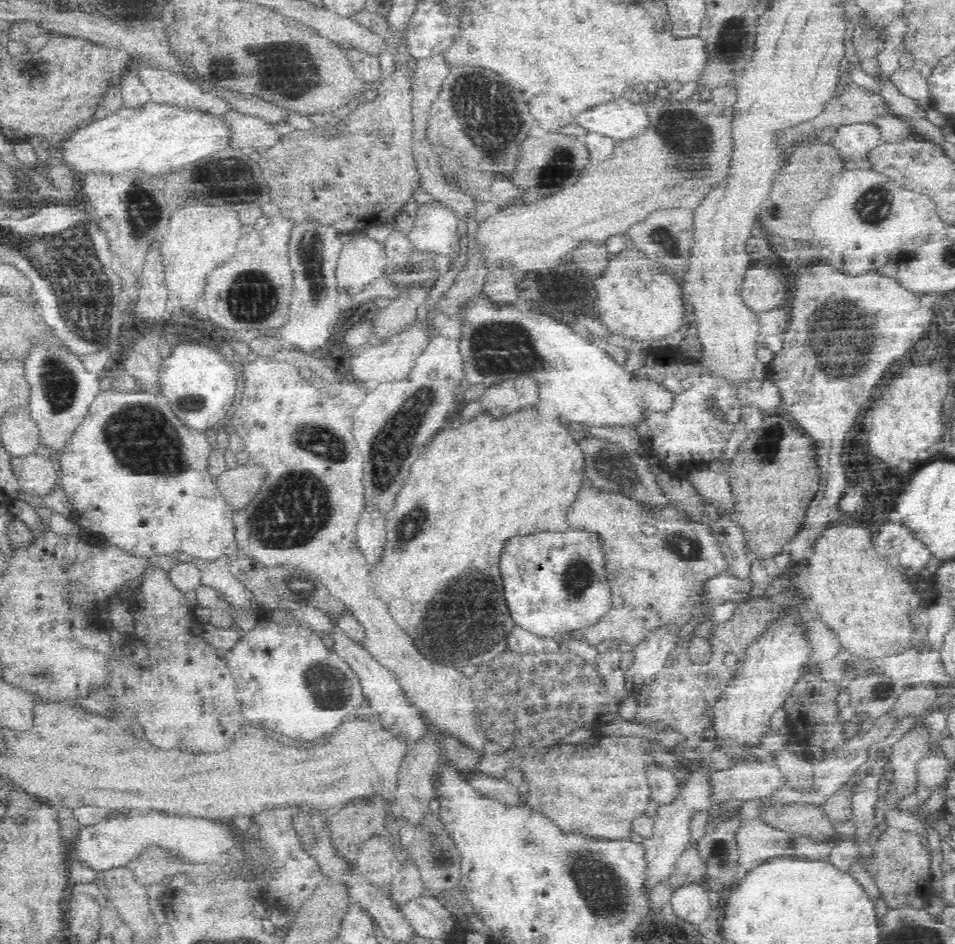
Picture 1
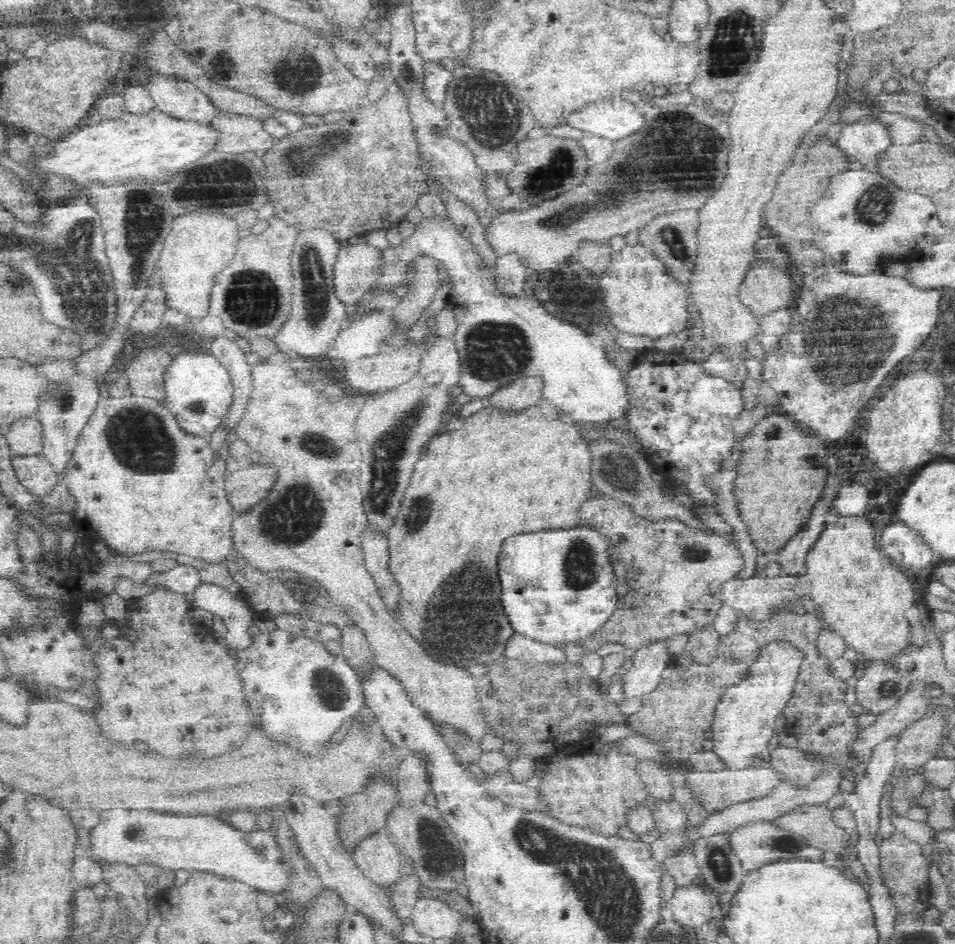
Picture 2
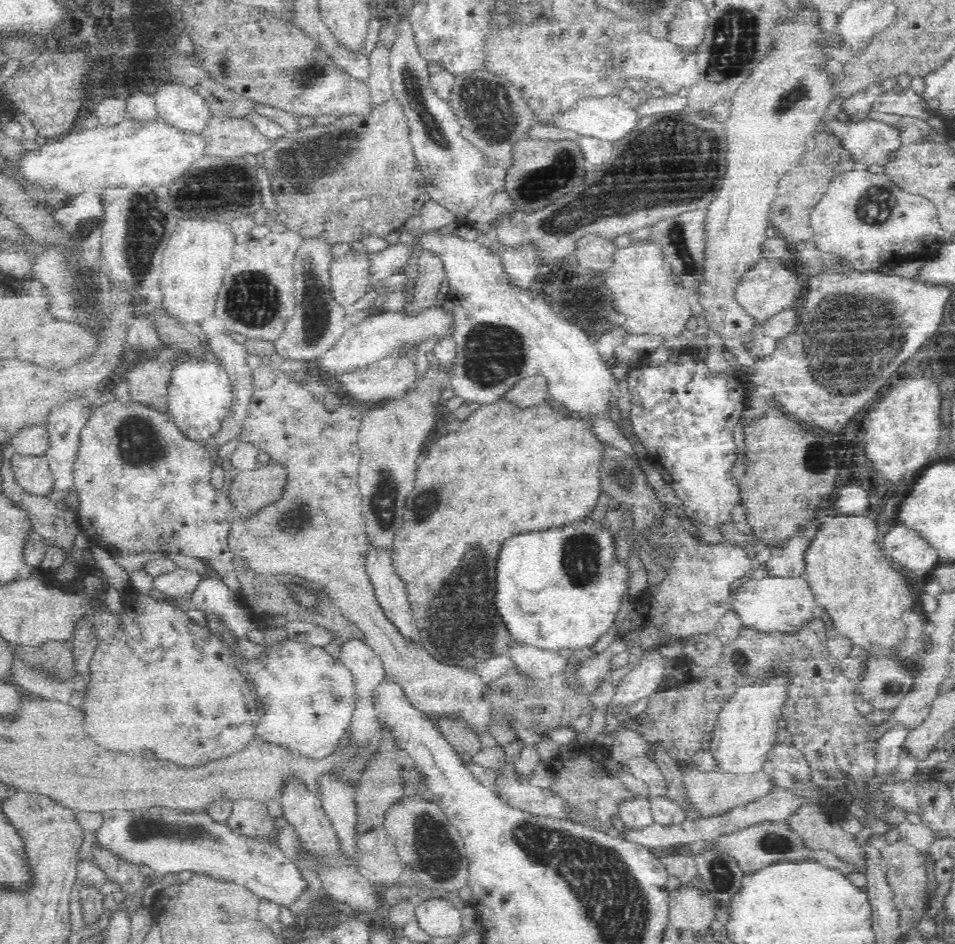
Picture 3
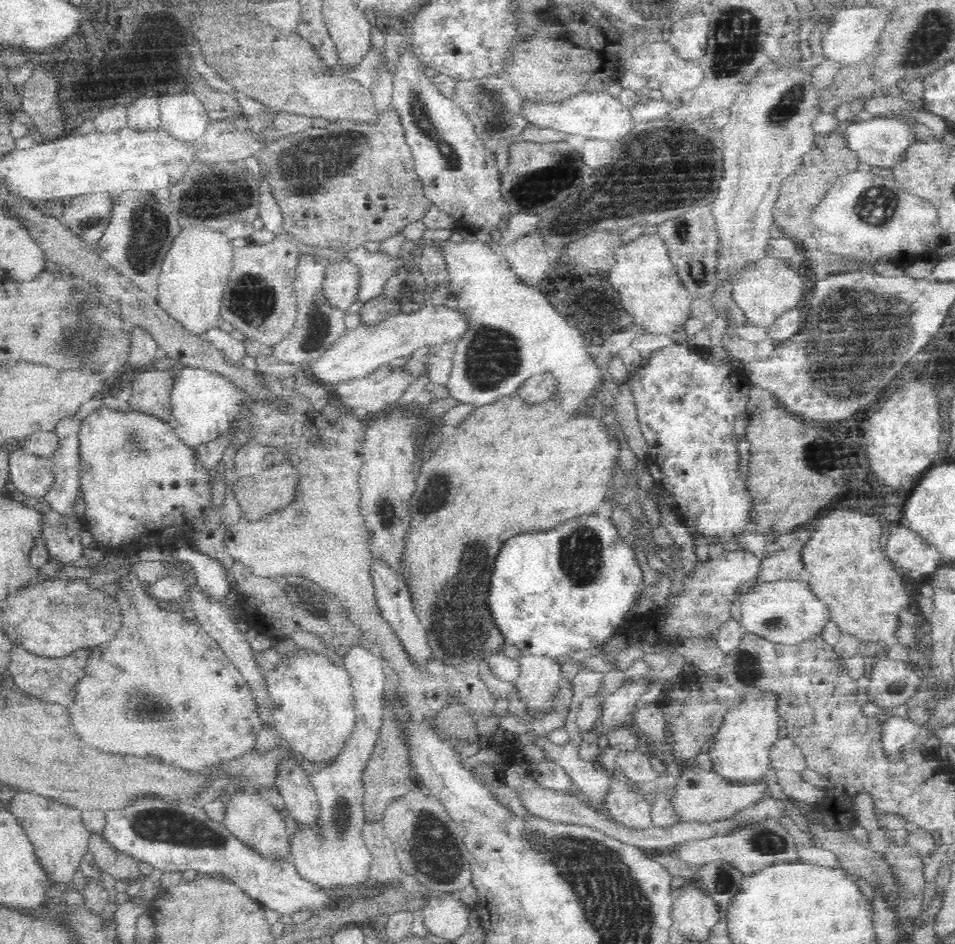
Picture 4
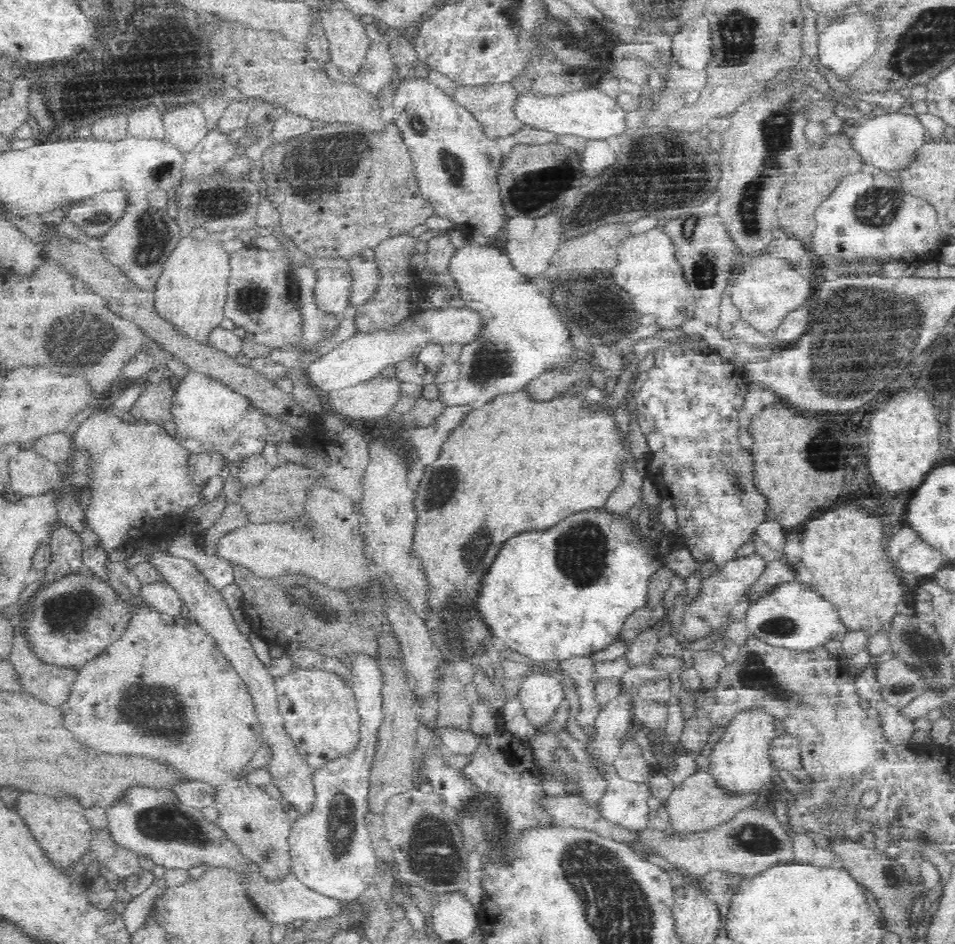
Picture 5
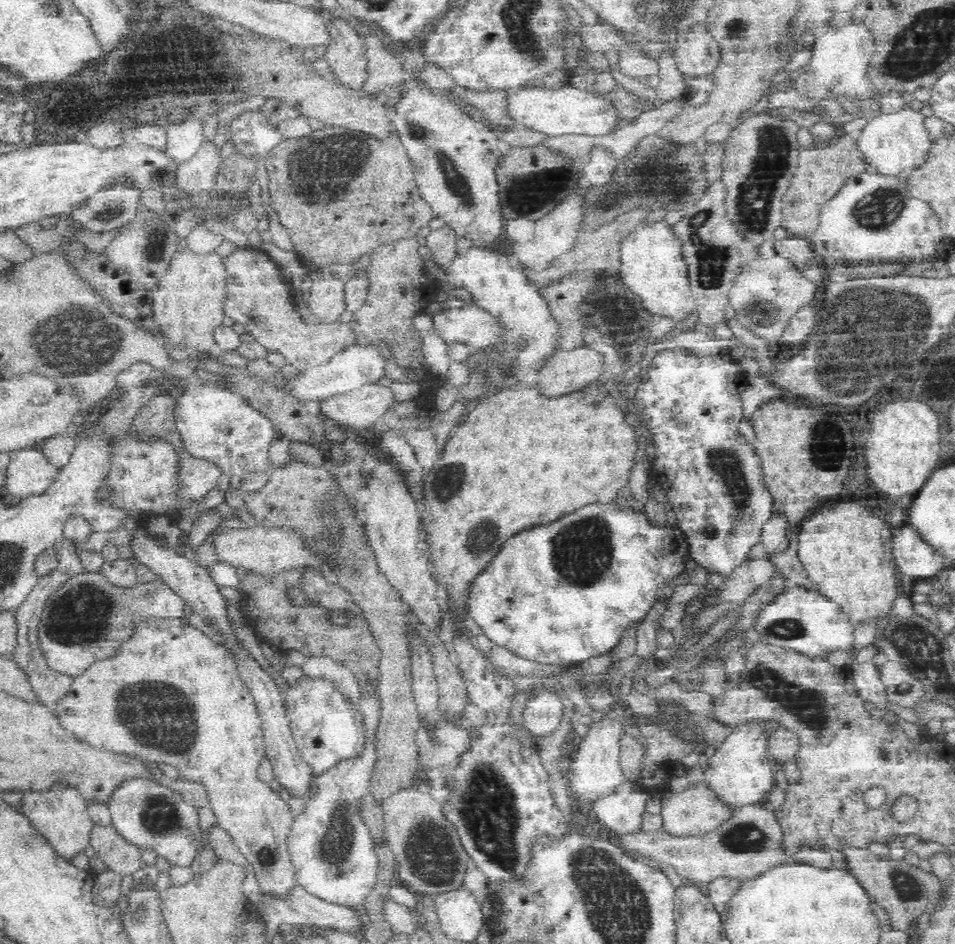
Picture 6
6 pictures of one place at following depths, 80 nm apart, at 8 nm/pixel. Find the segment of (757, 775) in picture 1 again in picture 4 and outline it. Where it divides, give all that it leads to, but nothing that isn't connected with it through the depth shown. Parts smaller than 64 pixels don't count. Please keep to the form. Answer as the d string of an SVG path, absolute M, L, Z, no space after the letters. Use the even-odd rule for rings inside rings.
M691 765L681 771L681 775L674 784L674 792L670 800L681 817L680 822L716 822L716 820L730 820L736 812L746 809L752 804L765 798L768 792L766 776L757 781L734 783L712 770L706 772L702 768Z

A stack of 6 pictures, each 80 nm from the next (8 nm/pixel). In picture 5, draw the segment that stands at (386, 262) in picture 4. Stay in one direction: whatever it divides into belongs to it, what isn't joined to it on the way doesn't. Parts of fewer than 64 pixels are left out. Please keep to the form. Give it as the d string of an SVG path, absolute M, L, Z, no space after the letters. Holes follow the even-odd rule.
M361 252L351 256L348 260L352 273L352 290L350 290L350 304L358 307L366 304L380 284L380 265L378 260L368 260Z

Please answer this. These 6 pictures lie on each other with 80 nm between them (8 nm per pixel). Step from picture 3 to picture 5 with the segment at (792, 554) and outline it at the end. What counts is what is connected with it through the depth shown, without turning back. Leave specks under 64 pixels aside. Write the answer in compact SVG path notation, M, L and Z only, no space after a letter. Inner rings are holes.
M774 559L766 562L762 574L748 589L747 601L753 601L756 597L767 593L774 585L796 581L796 574L797 570L788 559Z

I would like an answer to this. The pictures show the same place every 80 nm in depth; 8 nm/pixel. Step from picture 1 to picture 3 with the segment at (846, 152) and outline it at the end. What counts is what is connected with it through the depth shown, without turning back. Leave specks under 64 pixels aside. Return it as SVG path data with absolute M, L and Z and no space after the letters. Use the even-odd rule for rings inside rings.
M863 118L862 122L850 121L848 133L844 135L841 144L854 162L864 162L868 166L883 166L902 145L896 126L868 118Z

